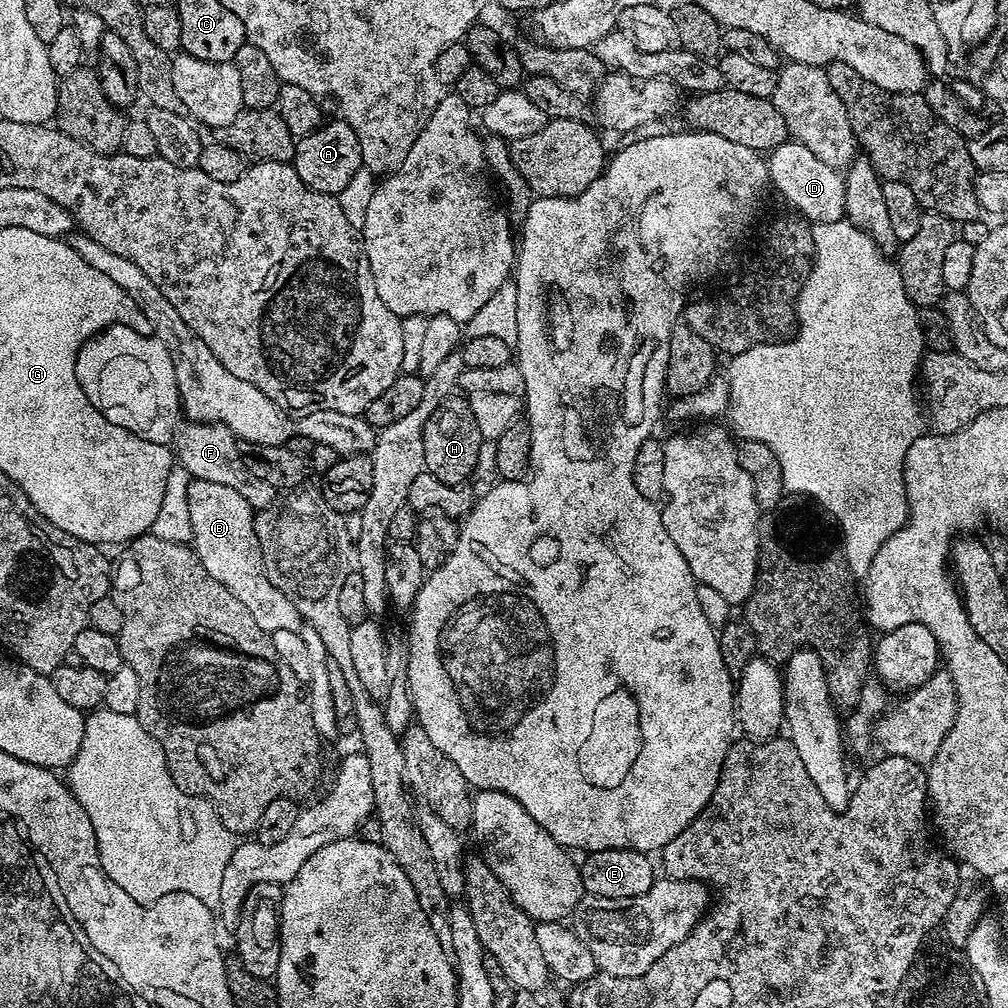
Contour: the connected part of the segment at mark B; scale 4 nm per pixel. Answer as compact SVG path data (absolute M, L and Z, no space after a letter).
M192 480L188 484L188 509L192 527L191 547L197 558L206 566L206 574L222 582L250 610L250 618L262 631L271 634L274 630L294 630L299 632L302 621L294 602L278 590L266 578L262 562L262 550L254 534L252 521L254 510L242 498L242 494L230 490L230 486L218 486L218 482Z

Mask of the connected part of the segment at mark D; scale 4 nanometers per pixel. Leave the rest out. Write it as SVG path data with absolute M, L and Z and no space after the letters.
M795 142L773 148L771 152L767 153L766 159L771 187L777 188L784 195L785 202L793 204L797 208L795 211L803 219L822 224L845 219L844 177L837 169L826 166L826 162L814 158L814 154L810 154L810 150L806 146Z

